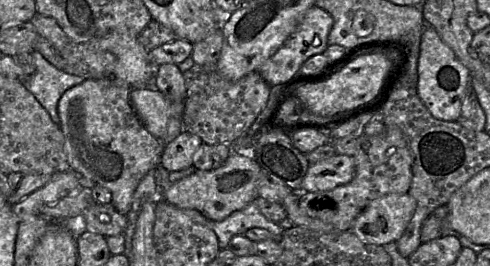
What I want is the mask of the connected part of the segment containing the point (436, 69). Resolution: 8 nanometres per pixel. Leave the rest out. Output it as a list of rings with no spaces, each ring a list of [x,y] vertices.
[[[424,21],[418,58],[417,94],[431,115],[443,121],[457,121],[466,89],[470,84],[470,71],[456,57],[433,27]]]

